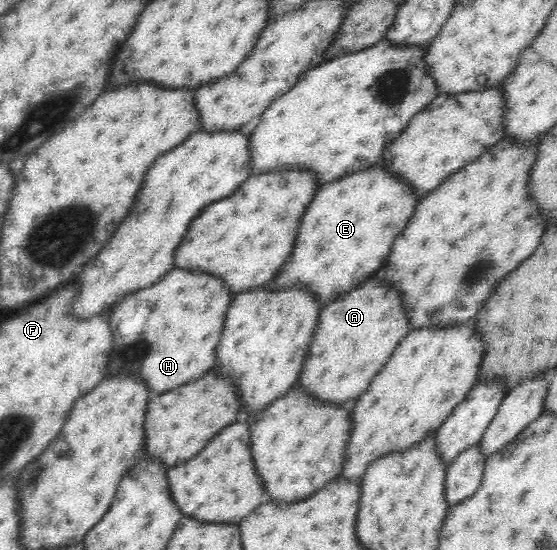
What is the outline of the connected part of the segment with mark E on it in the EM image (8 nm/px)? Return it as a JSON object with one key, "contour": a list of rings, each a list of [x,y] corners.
{"contour":[[[379,164],[366,171],[341,177],[334,183],[324,184],[317,191],[318,193],[315,192],[310,199],[304,215],[300,217],[298,235],[288,261],[280,265],[267,289],[279,292],[288,288],[300,288],[314,294],[316,302],[322,306],[324,303],[332,303],[332,299],[338,299],[348,291],[354,291],[368,280],[374,271],[379,271],[390,253],[396,235],[404,229],[408,219],[412,217],[412,211],[418,201],[416,194],[406,182],[379,167]]]}

